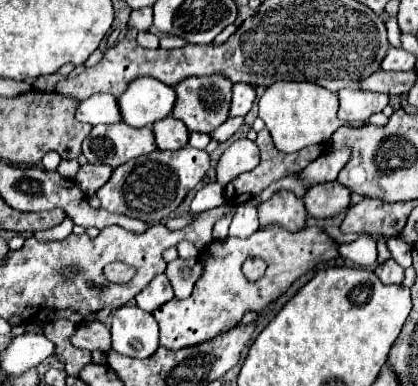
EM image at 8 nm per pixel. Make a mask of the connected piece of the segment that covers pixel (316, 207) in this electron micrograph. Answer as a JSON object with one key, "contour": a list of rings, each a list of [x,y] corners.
{"contour":[[[337,181],[317,183],[305,193],[303,201],[305,201],[305,209],[311,217],[325,219],[325,217],[333,217],[333,215],[345,211],[349,207],[351,193],[347,187],[339,185]]]}

